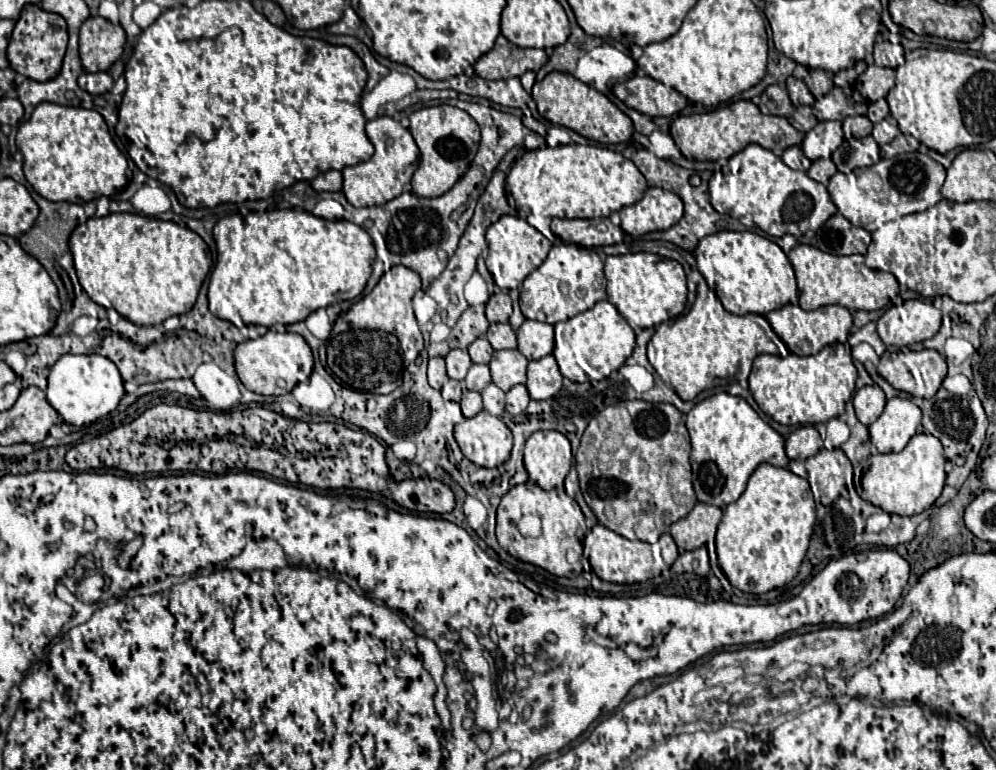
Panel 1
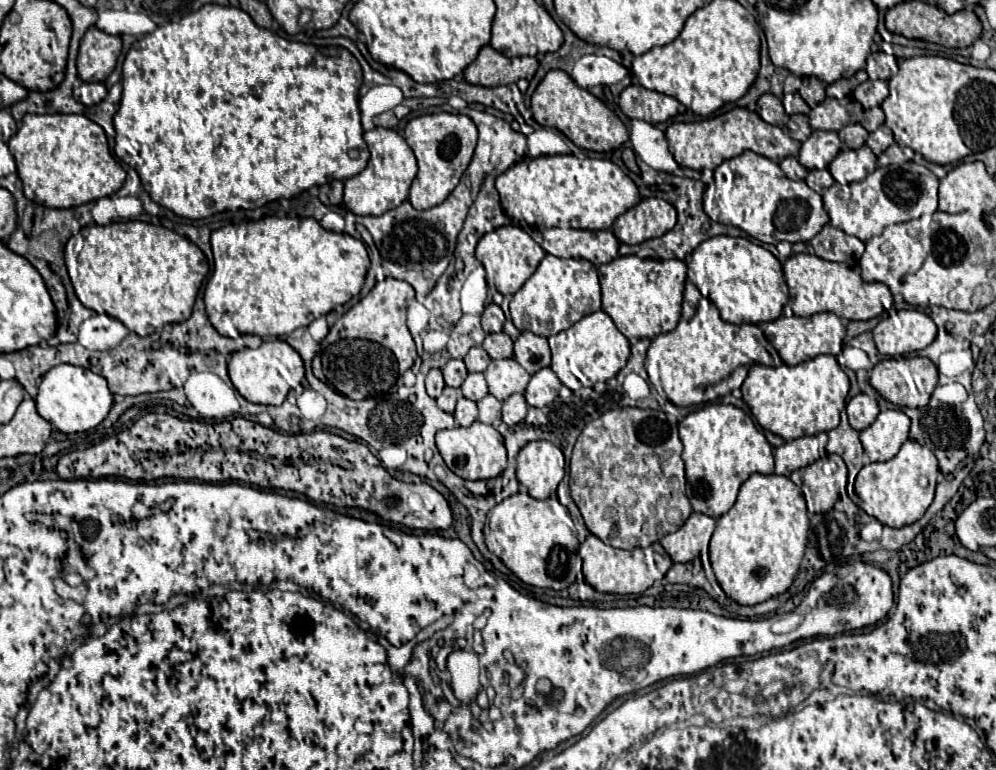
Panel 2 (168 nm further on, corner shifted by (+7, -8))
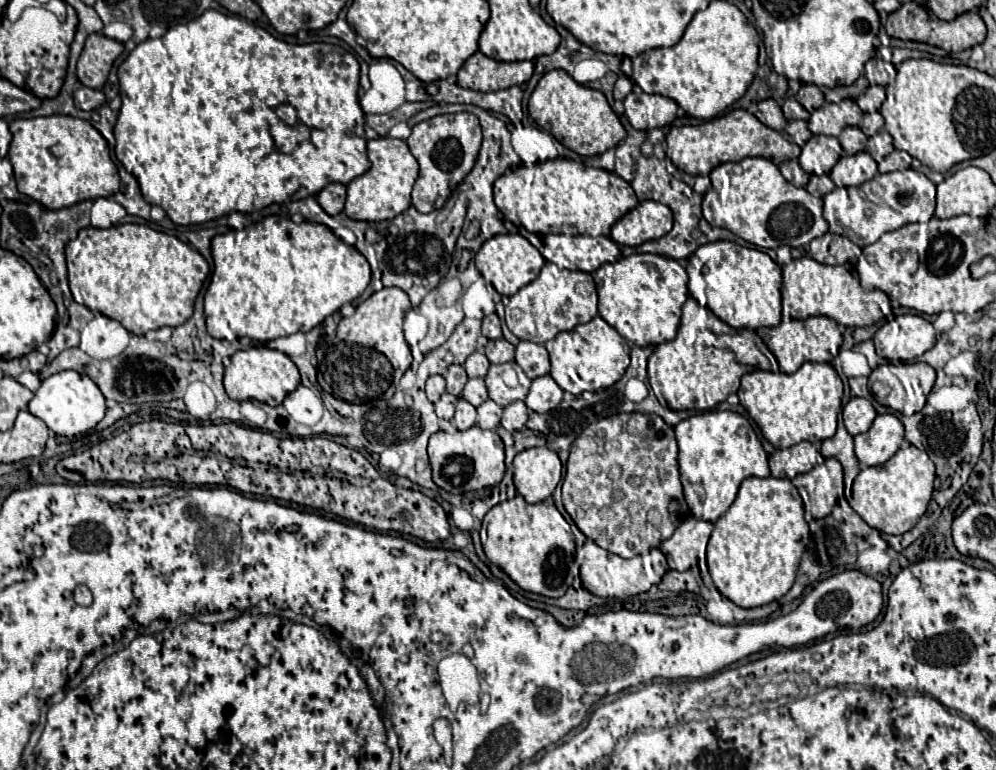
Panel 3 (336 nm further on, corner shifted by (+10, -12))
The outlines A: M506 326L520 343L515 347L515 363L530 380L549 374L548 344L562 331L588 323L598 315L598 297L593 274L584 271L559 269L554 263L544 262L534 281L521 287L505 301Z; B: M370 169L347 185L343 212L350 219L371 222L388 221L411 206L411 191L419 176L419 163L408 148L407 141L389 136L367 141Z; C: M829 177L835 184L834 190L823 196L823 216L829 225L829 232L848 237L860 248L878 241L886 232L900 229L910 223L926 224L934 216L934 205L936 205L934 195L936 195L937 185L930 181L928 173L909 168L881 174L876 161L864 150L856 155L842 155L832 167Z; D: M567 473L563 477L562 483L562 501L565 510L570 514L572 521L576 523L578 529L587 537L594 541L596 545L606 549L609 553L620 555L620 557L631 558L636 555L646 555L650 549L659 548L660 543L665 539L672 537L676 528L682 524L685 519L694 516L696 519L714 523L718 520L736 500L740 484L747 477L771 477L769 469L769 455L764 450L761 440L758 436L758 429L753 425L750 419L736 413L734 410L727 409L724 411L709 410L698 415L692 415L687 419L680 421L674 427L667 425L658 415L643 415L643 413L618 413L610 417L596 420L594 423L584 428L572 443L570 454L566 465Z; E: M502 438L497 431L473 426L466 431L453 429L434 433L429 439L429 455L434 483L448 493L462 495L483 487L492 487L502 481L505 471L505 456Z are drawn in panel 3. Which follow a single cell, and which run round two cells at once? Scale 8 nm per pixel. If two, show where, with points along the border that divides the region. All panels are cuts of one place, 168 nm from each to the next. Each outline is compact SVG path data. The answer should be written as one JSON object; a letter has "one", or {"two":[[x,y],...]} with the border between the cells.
{"A":{"two":[[520,340],[532,340],[547,345]]},"B":"one","C":{"two":[[878,173],[859,185],[835,188]]},"D":{"two":[[673,427],[678,448],[678,478],[685,503],[691,515]]},"E":"one"}

